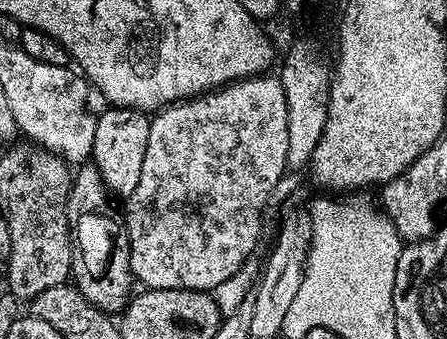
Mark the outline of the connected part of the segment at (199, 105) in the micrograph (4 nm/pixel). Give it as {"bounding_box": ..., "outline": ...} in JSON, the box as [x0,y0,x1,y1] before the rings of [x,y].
{"bounding_box":[123,76,287,292],"outline":[[[254,76],[238,78],[236,82],[219,86],[215,90],[196,96],[190,96],[183,102],[174,102],[163,110],[156,111],[150,117],[151,132],[147,136],[147,152],[143,156],[143,168],[139,175],[139,184],[127,195],[123,221],[129,233],[131,248],[131,268],[134,279],[148,289],[191,289],[213,292],[219,284],[235,276],[249,259],[257,241],[261,238],[261,217],[267,213],[268,197],[271,190],[285,174],[287,158],[287,98],[281,87],[280,77]]]}

